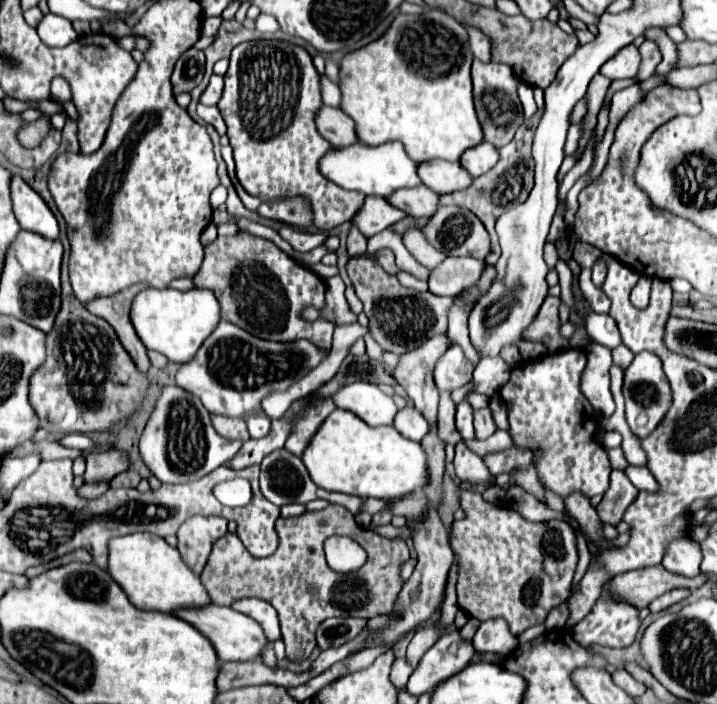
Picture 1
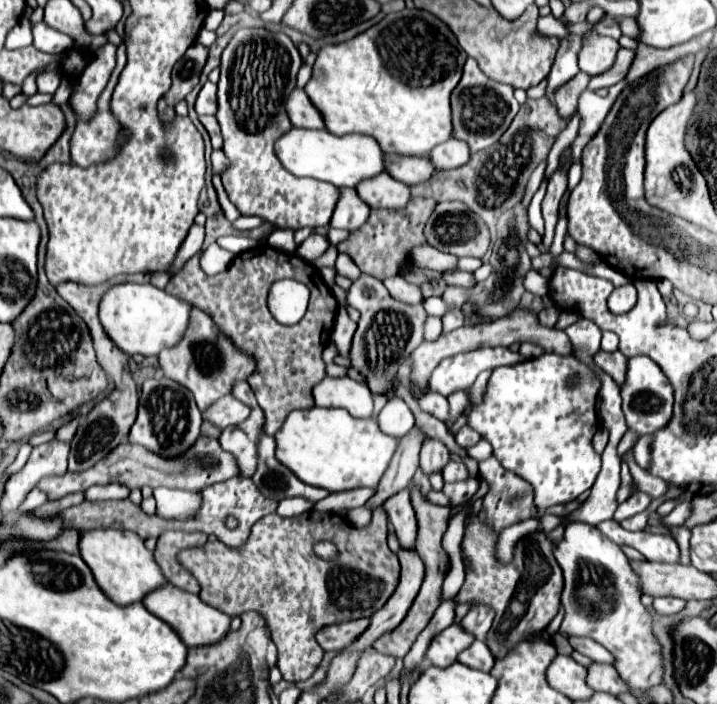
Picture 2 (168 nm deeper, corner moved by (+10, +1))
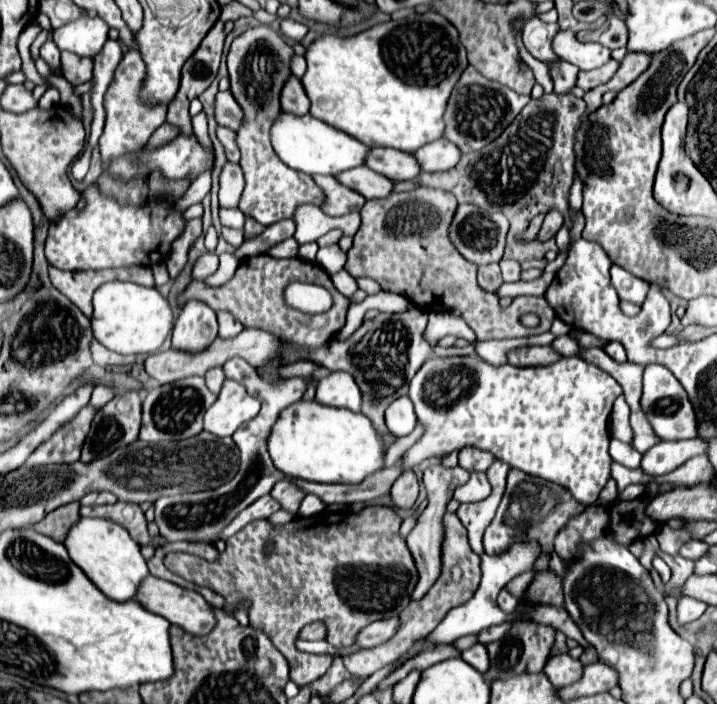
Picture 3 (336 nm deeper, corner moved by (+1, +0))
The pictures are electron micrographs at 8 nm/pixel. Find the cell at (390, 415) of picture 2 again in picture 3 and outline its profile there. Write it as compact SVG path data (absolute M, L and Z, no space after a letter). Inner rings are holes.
M401 396L393 404L389 404L389 408L385 410L385 424L395 436L407 436L413 432L417 418L409 396Z

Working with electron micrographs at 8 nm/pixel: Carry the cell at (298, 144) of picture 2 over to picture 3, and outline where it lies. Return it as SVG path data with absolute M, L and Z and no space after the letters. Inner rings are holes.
M281 114L277 122L271 128L271 144L277 152L277 156L293 170L305 172L309 176L315 174L327 174L327 176L337 176L345 170L363 166L367 162L369 146L363 144L361 140L335 130L333 126L327 126L325 122L309 116L289 116Z

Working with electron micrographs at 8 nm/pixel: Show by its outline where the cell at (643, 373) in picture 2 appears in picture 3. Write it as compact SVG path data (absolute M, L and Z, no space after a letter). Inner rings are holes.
M649 364L643 372L643 396L641 396L641 408L653 426L655 434L661 440L683 440L683 438L695 438L697 436L697 424L695 424L695 412L687 398L685 388L681 382L673 376L673 372L661 364Z

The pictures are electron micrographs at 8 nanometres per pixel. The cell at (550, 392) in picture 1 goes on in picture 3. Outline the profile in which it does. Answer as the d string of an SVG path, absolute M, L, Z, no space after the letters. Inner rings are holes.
M471 356L429 358L409 384L409 398L415 404L417 420L425 426L425 434L403 454L403 472L425 458L475 446L491 452L511 468L519 468L531 476L563 486L579 504L593 504L611 478L613 458L609 456L609 414L617 396L621 396L617 380L601 368L585 364L579 356L529 368L511 364L491 366L481 358L473 360Z

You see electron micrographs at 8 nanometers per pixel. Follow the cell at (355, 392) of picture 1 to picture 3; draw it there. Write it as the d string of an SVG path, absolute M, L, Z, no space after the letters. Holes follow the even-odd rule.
M333 372L331 376L321 378L317 384L315 400L325 406L361 412L361 390L353 376L347 372Z

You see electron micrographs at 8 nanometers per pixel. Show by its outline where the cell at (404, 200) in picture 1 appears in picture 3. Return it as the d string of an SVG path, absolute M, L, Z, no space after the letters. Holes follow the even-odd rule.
M367 166L365 168L353 168L349 172L341 172L341 176L337 176L337 178L341 180L341 184L363 194L367 200L387 198L389 194L393 194L393 188L395 188L393 180L389 180L387 176L375 172Z

